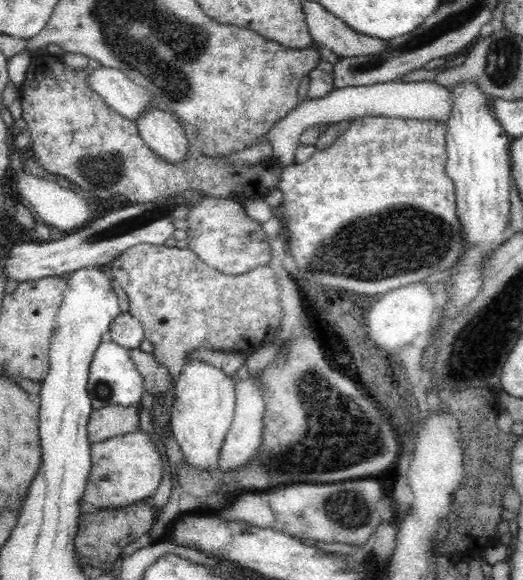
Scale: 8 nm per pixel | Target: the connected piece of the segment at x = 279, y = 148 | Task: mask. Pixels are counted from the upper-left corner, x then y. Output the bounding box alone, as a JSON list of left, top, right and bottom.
[260,80,450,166]

